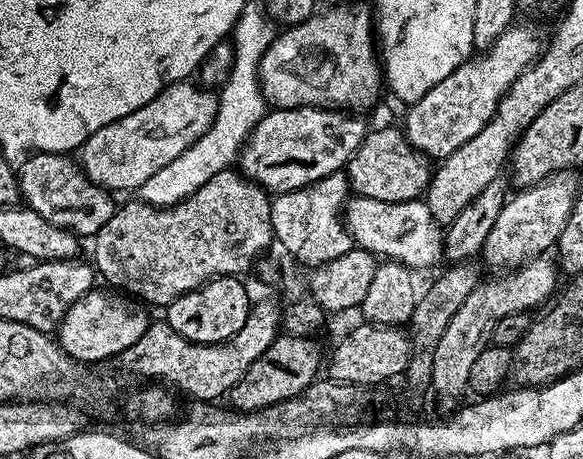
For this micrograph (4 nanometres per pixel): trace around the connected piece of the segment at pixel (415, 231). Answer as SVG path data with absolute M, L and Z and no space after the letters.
M353 195L344 205L342 215L348 233L352 235L353 245L365 248L377 258L391 258L393 261L404 264L410 270L432 268L436 263L441 263L444 255L444 232L441 225L437 224L430 214L427 203L423 199L417 198L406 202L378 202L378 198Z

